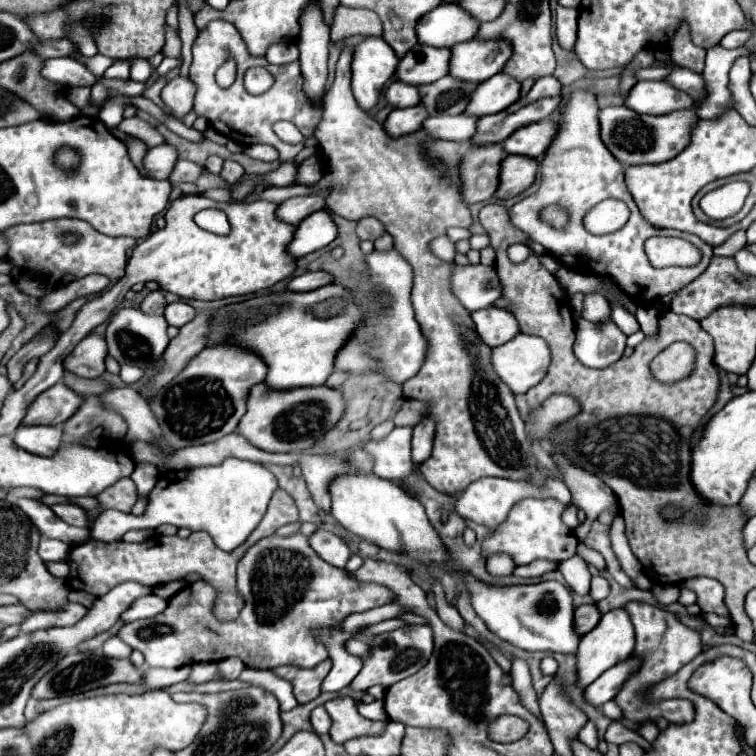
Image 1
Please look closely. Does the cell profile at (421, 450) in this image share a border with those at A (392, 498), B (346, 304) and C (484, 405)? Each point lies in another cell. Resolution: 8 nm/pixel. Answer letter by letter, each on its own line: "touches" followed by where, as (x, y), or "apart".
A: apart
B: apart
C: touches (433, 438)

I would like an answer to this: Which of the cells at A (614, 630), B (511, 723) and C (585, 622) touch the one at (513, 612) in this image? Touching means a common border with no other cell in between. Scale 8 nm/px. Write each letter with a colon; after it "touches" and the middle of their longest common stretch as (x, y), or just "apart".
A: touches (578, 645)
B: apart
C: touches (574, 625)

